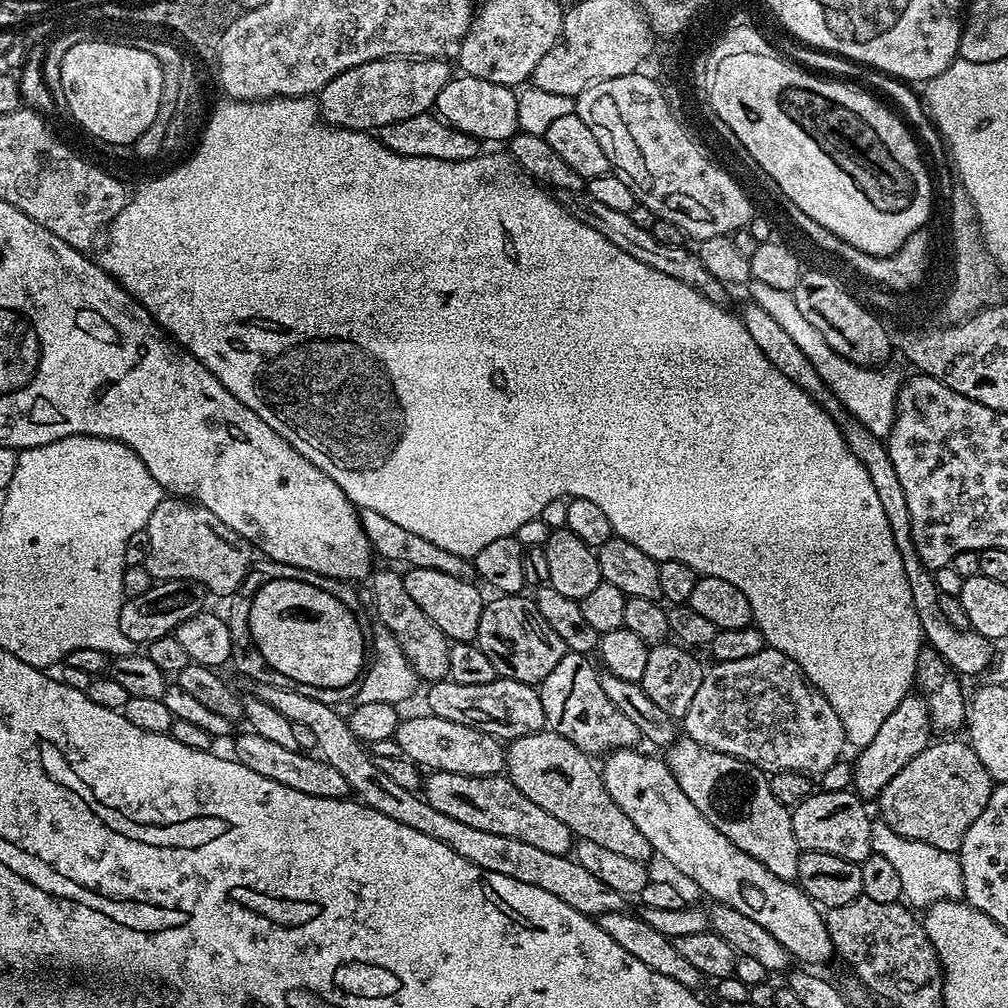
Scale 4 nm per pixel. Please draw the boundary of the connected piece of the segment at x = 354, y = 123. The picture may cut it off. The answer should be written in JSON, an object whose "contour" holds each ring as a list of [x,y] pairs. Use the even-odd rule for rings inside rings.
{"contour":[[[392,57],[390,59],[371,60],[362,66],[351,67],[336,75],[318,94],[321,116],[332,127],[358,129],[372,132],[379,130],[390,122],[428,112],[436,103],[438,94],[451,80],[452,70],[449,61],[430,59],[428,57]]]}

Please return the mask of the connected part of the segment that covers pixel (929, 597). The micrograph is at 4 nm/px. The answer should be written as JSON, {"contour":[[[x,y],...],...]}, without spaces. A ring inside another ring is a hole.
{"contour":[[[905,551],[902,566],[906,570],[906,582],[910,582],[910,598],[914,602],[914,610],[918,614],[920,630],[927,647],[936,651],[951,666],[952,671],[961,677],[987,673],[994,659],[993,641],[977,632],[955,628],[946,619],[946,614],[942,614],[942,606],[938,606],[940,592],[936,588],[933,569],[925,566],[916,552]]]}

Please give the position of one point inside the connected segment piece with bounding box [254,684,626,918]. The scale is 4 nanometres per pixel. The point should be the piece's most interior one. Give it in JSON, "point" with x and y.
{"point":[563,876]}

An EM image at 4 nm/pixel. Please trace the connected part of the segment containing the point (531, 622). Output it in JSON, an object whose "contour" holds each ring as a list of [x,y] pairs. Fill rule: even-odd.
{"contour":[[[500,594],[497,600],[489,599],[482,610],[482,622],[478,622],[475,644],[494,662],[497,677],[517,680],[523,684],[538,686],[562,662],[565,646],[558,633],[542,618],[535,599],[528,594]]]}

